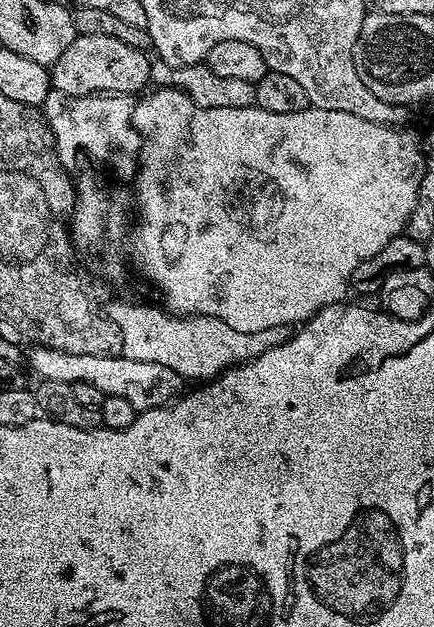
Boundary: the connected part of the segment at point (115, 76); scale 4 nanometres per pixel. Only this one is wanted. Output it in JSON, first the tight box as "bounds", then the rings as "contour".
{"bounds":[50,35,152,96],"contour":[[[77,35],[50,68],[52,90],[63,95],[135,96],[136,91],[143,92],[149,86],[151,64],[152,59],[145,52],[126,45],[126,41],[118,41],[118,37]]]}

